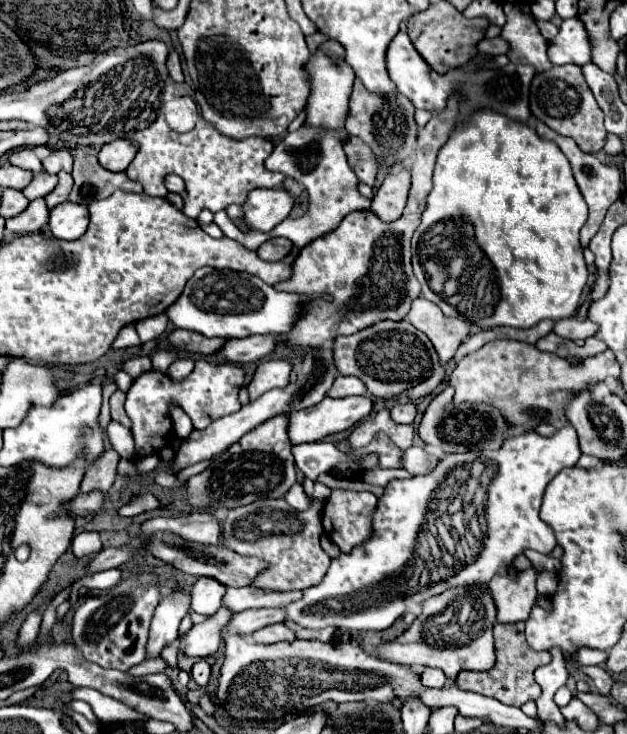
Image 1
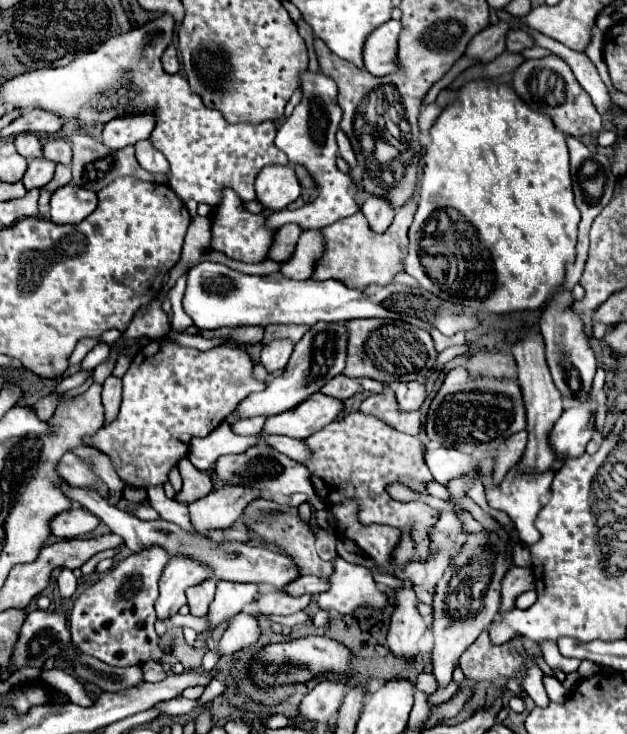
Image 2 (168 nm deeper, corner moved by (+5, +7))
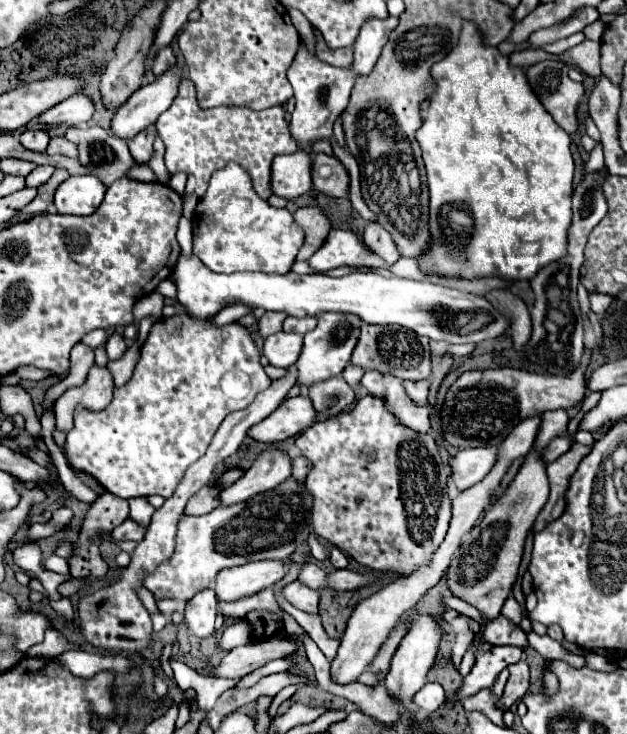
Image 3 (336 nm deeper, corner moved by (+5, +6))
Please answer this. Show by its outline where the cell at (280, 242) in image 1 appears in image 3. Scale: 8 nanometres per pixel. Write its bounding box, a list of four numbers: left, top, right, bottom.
[293,207,329,261]

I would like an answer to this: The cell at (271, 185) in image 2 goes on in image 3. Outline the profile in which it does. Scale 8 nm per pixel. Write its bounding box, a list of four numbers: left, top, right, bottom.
[271,151,311,199]

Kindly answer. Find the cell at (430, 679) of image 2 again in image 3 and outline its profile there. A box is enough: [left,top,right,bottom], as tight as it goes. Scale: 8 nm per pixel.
[413,683,445,713]

